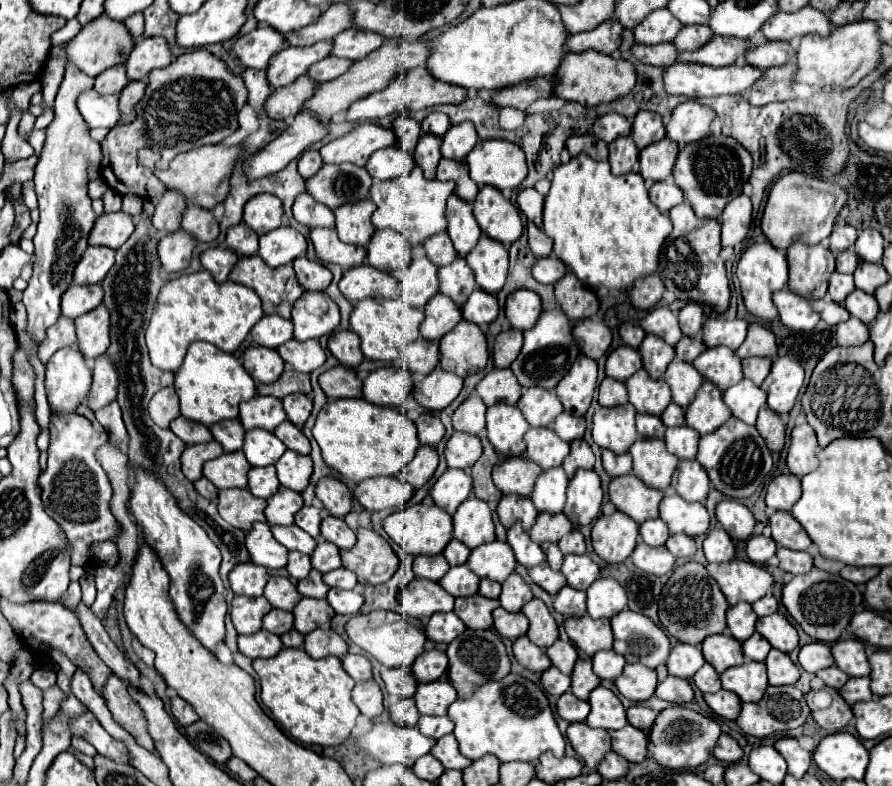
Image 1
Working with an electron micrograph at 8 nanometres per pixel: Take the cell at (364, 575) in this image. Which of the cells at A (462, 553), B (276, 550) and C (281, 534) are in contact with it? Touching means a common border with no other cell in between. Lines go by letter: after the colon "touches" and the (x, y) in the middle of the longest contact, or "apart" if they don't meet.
A: apart
B: apart
C: apart

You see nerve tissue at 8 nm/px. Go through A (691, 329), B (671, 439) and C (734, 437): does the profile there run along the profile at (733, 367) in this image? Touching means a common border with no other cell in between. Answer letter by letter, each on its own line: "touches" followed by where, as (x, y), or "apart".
A: apart
B: apart
C: apart

